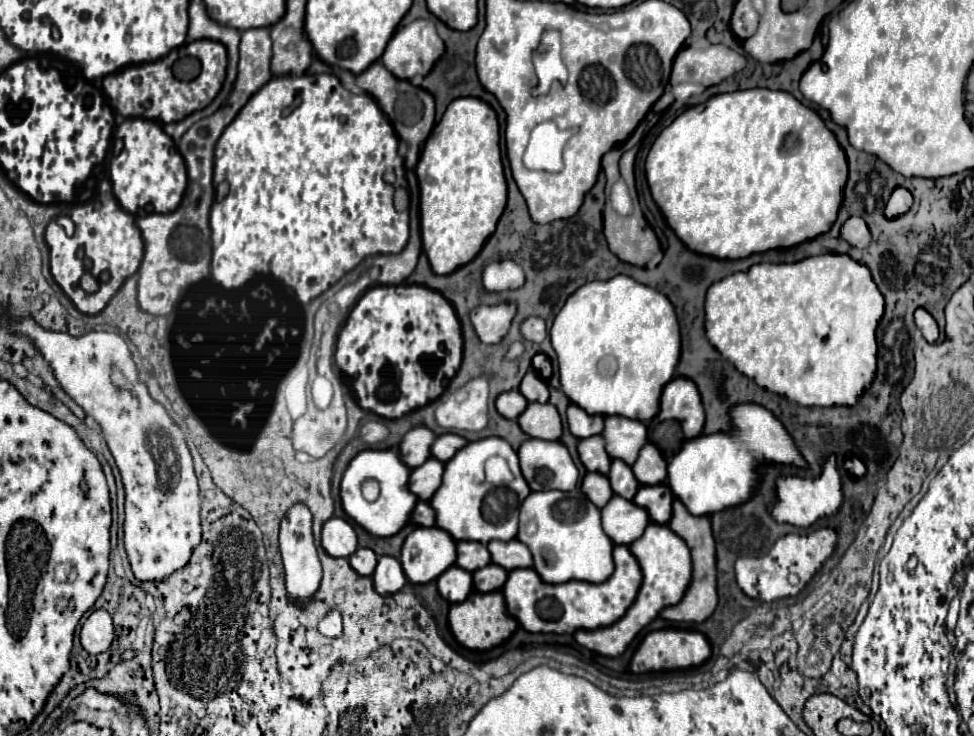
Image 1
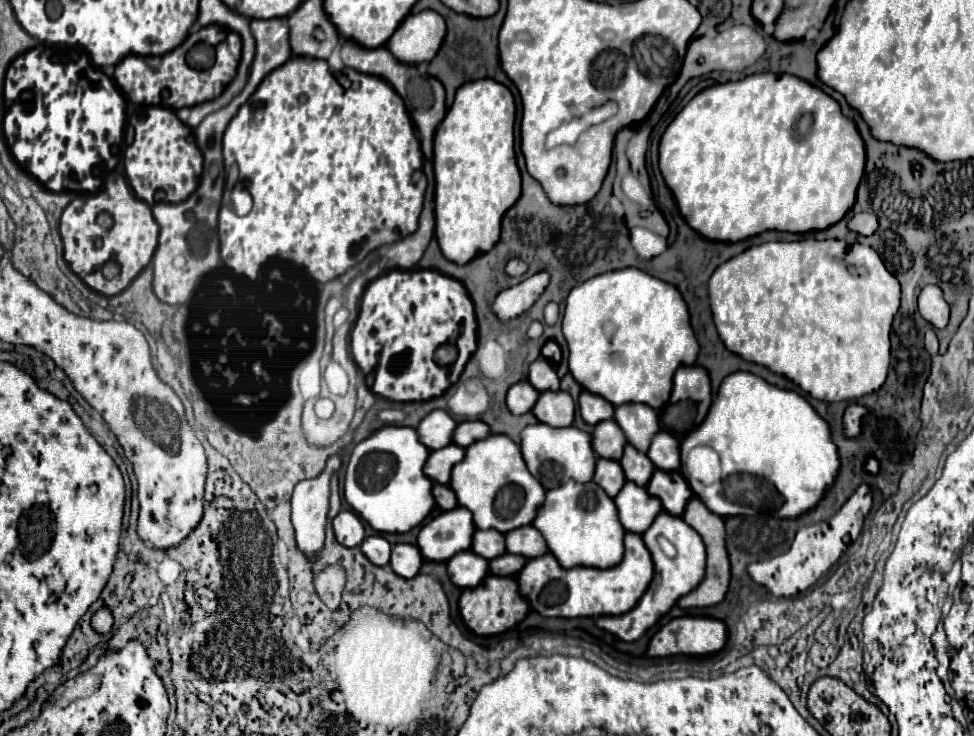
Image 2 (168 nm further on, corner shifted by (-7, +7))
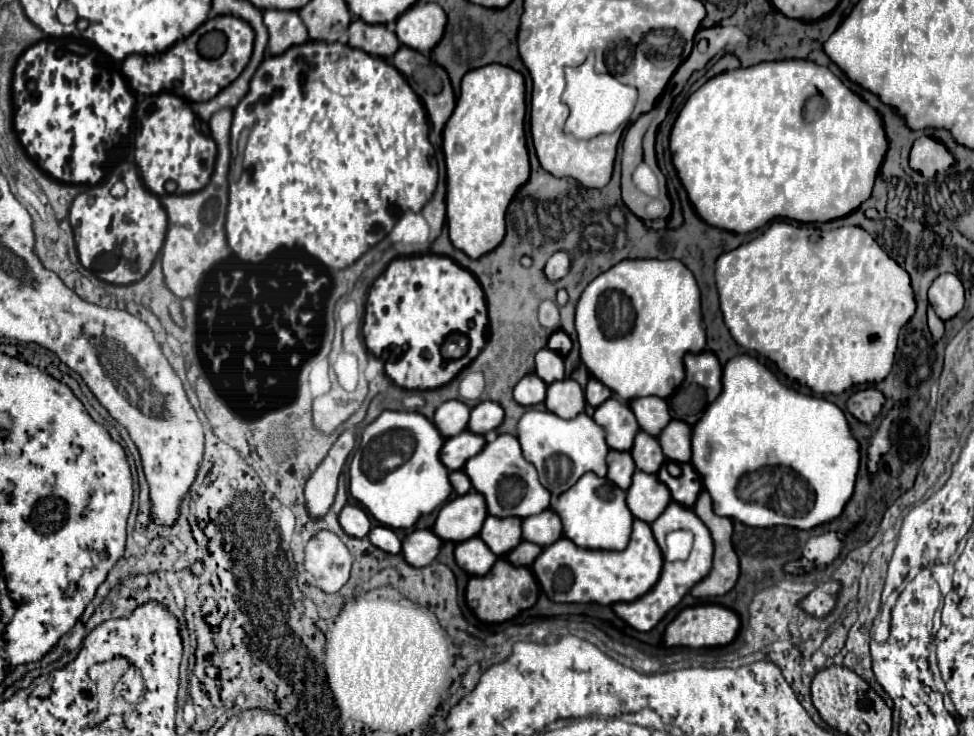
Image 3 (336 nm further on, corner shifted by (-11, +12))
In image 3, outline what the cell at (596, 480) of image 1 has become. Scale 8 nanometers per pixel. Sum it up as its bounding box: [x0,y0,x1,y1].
[607,451,635,491]

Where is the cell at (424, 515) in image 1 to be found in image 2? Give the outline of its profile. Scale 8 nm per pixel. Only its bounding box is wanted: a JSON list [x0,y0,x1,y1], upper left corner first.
[433,484,457,510]

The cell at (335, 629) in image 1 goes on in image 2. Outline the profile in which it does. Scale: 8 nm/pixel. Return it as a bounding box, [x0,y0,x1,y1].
[313,564,345,610]

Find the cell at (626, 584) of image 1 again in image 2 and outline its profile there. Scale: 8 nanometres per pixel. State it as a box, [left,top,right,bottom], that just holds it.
[517,532,653,618]

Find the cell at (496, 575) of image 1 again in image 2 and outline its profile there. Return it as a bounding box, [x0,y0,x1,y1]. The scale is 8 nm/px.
[489,554,525,576]

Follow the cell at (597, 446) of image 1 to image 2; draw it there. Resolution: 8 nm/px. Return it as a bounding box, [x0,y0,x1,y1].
[593,420,627,460]

